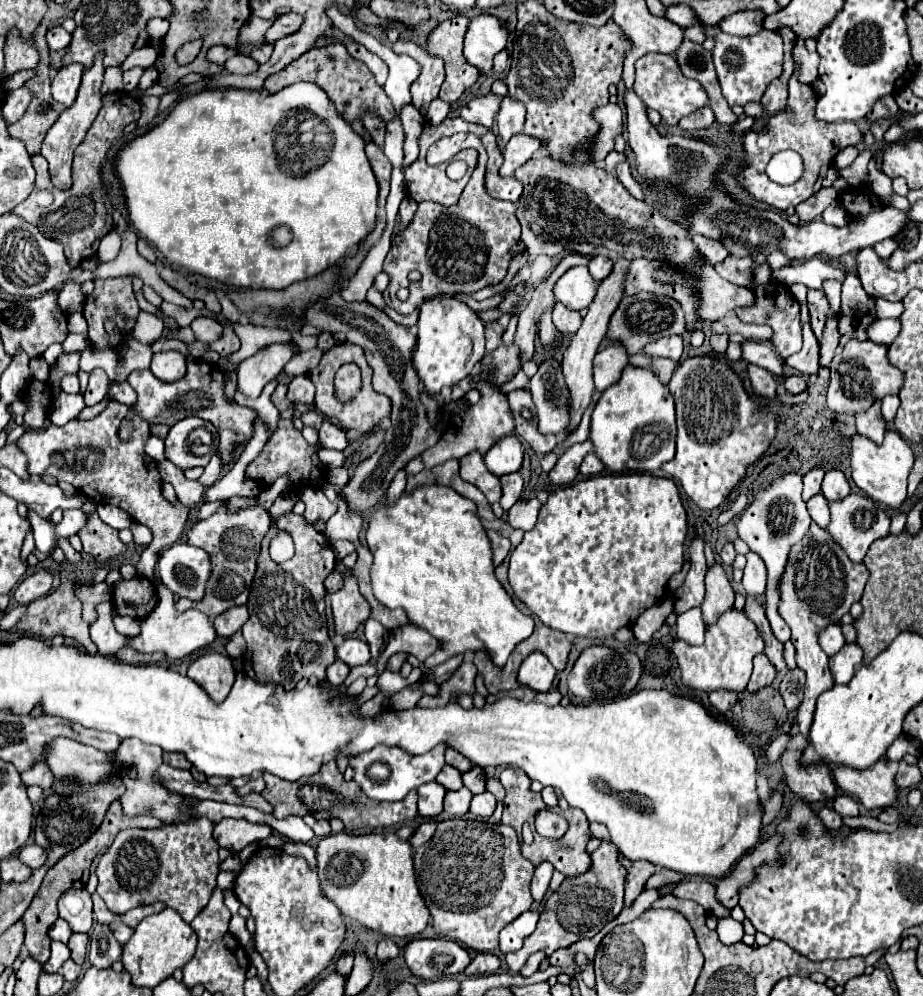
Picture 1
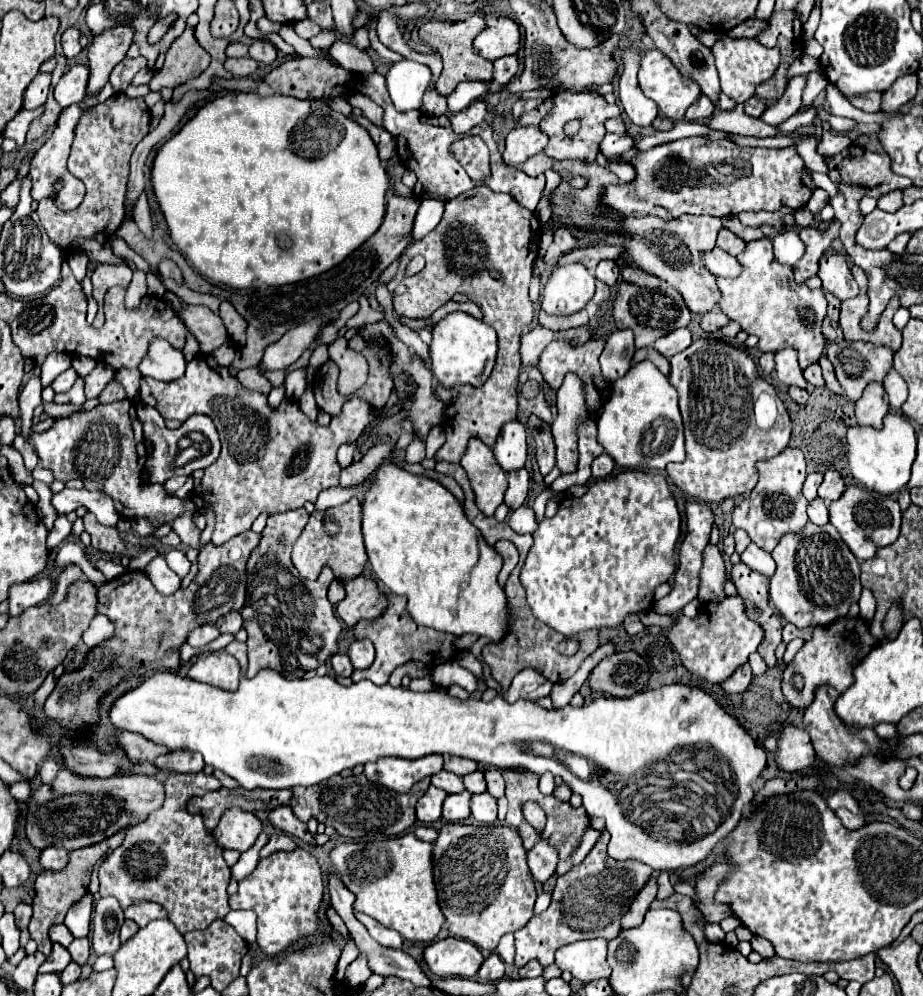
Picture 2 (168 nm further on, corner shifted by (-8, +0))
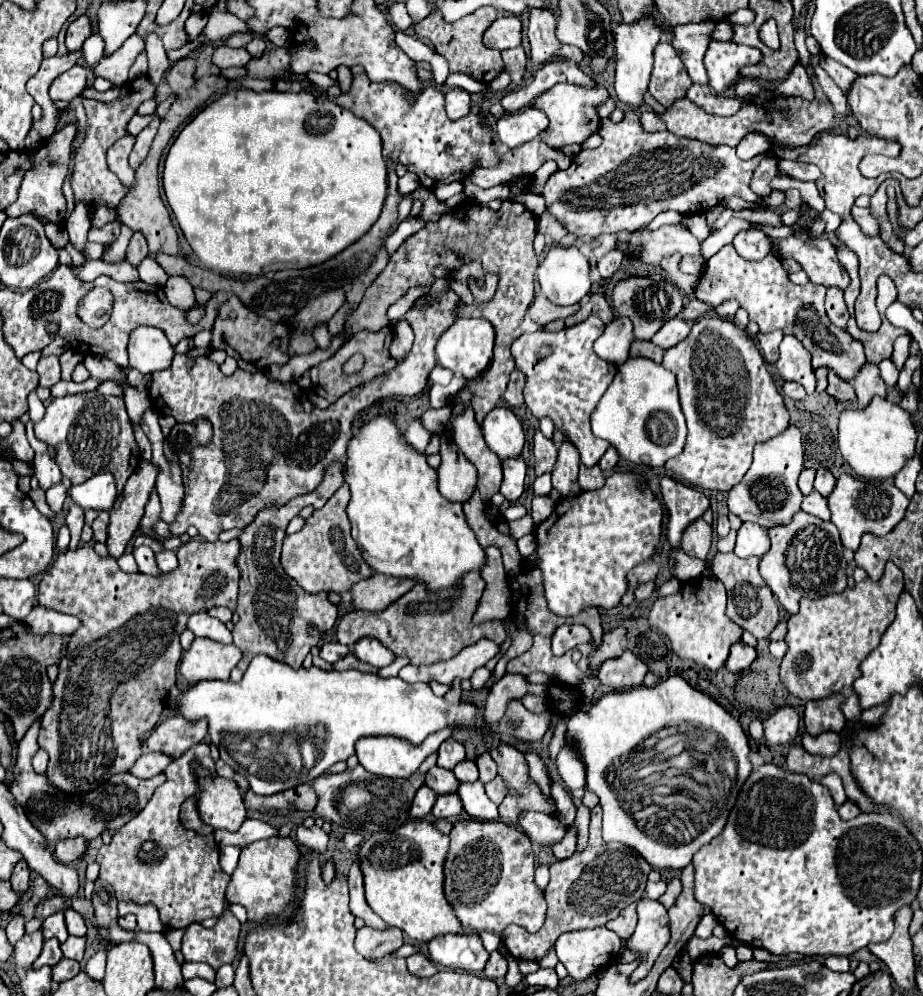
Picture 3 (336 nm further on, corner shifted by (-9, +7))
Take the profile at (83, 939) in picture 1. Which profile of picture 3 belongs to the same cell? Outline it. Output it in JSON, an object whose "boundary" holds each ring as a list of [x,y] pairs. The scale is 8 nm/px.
{"boundary":[[[68,937],[68,939],[60,945],[60,949],[62,949],[64,957],[74,959],[74,961],[82,961],[84,943],[86,943],[86,937]]]}

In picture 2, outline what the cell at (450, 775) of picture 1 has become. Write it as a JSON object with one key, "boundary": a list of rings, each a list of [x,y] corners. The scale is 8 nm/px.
{"boundary":[[[447,770],[435,774],[435,776],[431,778],[431,784],[437,786],[437,788],[441,788],[441,790],[445,790],[447,794],[457,794],[457,792],[463,792],[463,790],[465,790],[463,780],[461,780],[457,774],[447,772]]]}

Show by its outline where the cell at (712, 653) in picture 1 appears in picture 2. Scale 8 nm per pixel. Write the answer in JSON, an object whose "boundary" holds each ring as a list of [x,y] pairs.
{"boundary":[[[729,596],[719,604],[701,604],[699,616],[695,620],[689,620],[681,614],[669,630],[669,642],[691,674],[711,684],[721,684],[731,678],[737,668],[749,662],[753,652],[757,652],[759,644],[763,642],[763,628],[747,616],[741,596]]]}

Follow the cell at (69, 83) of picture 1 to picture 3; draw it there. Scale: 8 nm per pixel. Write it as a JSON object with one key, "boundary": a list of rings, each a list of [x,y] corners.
{"boundary":[[[74,65],[72,69],[58,75],[50,85],[52,101],[72,101],[86,87],[86,67]]]}

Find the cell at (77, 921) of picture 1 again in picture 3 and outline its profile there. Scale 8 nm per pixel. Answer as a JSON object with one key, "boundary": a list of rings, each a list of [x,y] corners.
{"boundary":[[[74,909],[66,911],[66,927],[68,927],[70,935],[76,935],[76,937],[86,935],[86,923]]]}

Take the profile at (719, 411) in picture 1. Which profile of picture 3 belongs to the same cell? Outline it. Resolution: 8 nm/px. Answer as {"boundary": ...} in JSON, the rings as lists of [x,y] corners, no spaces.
{"boundary":[[[706,315],[692,323],[692,329],[686,339],[682,339],[664,353],[662,365],[676,373],[680,403],[688,423],[688,437],[684,451],[668,459],[664,467],[684,483],[698,489],[714,489],[714,491],[732,489],[732,485],[738,485],[738,481],[748,471],[752,463],[754,445],[776,437],[776,433],[782,433],[790,421],[790,415],[784,407],[784,399],[778,393],[766,369],[764,357],[760,355],[760,351],[756,349],[754,341],[746,331],[742,331],[728,319]]]}

